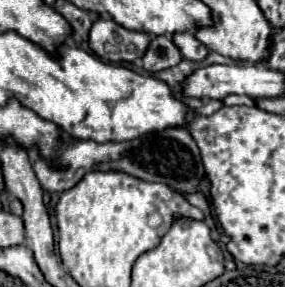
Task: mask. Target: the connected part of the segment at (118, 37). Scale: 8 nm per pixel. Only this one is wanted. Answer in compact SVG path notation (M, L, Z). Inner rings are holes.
M97 19L89 31L89 47L95 55L105 61L135 61L143 57L147 43L151 41L149 33L129 31L115 23L113 19Z

